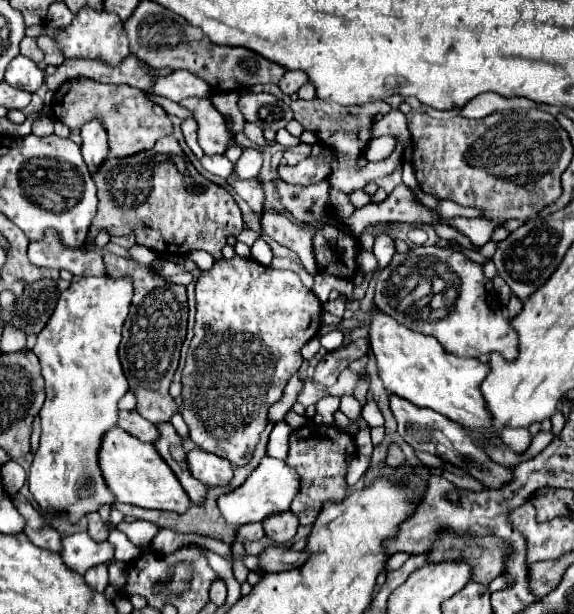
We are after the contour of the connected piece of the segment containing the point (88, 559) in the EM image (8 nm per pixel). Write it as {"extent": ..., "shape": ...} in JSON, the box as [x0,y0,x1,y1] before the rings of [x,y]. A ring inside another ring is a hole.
{"extent":[62,532,114,574],"shape":[[[86,532],[62,538],[62,558],[66,566],[78,574],[86,574],[88,568],[96,564],[108,564],[114,558],[114,546],[106,542],[92,540]]]}

